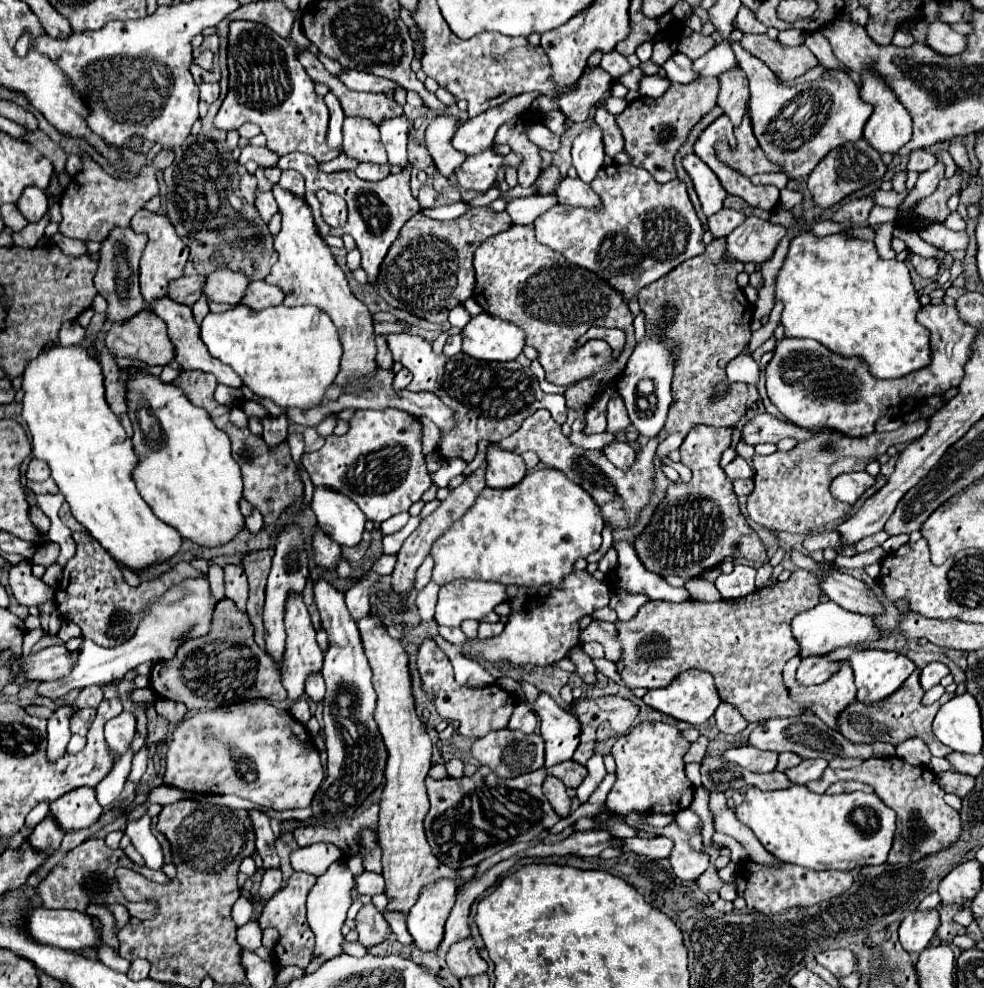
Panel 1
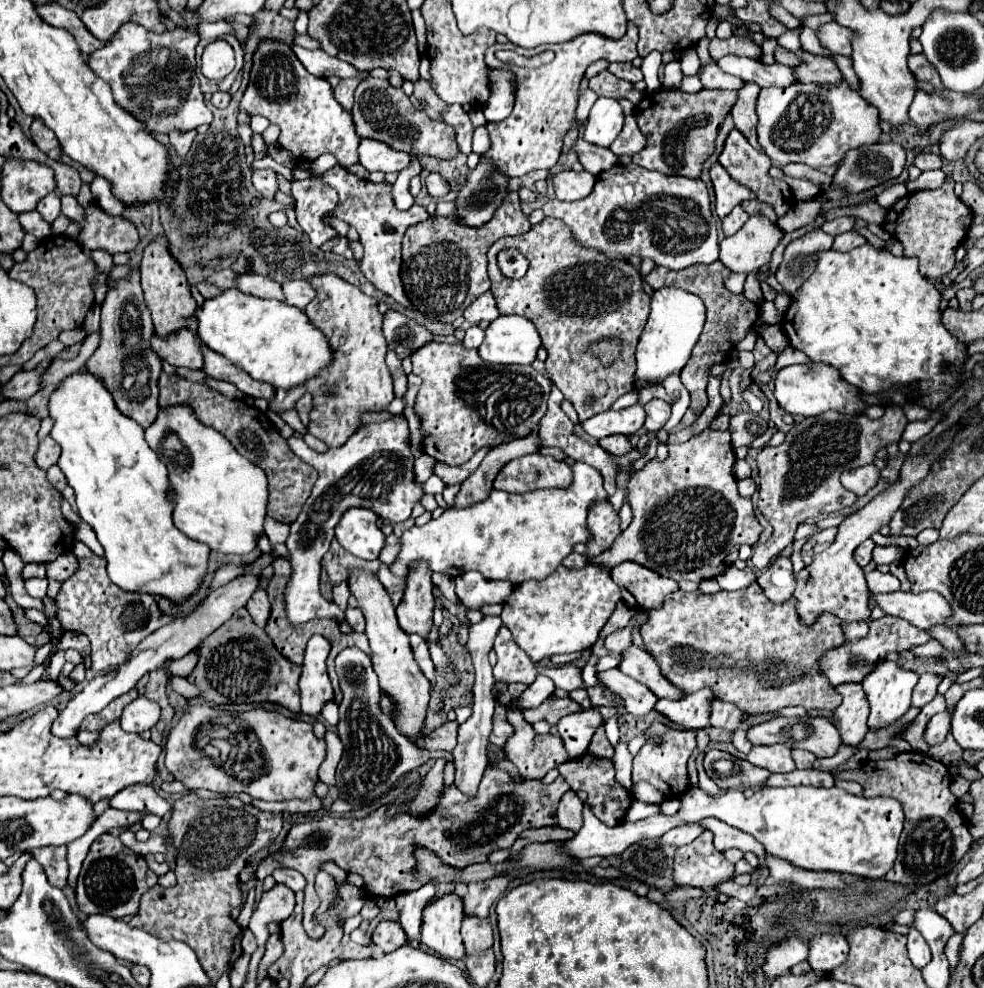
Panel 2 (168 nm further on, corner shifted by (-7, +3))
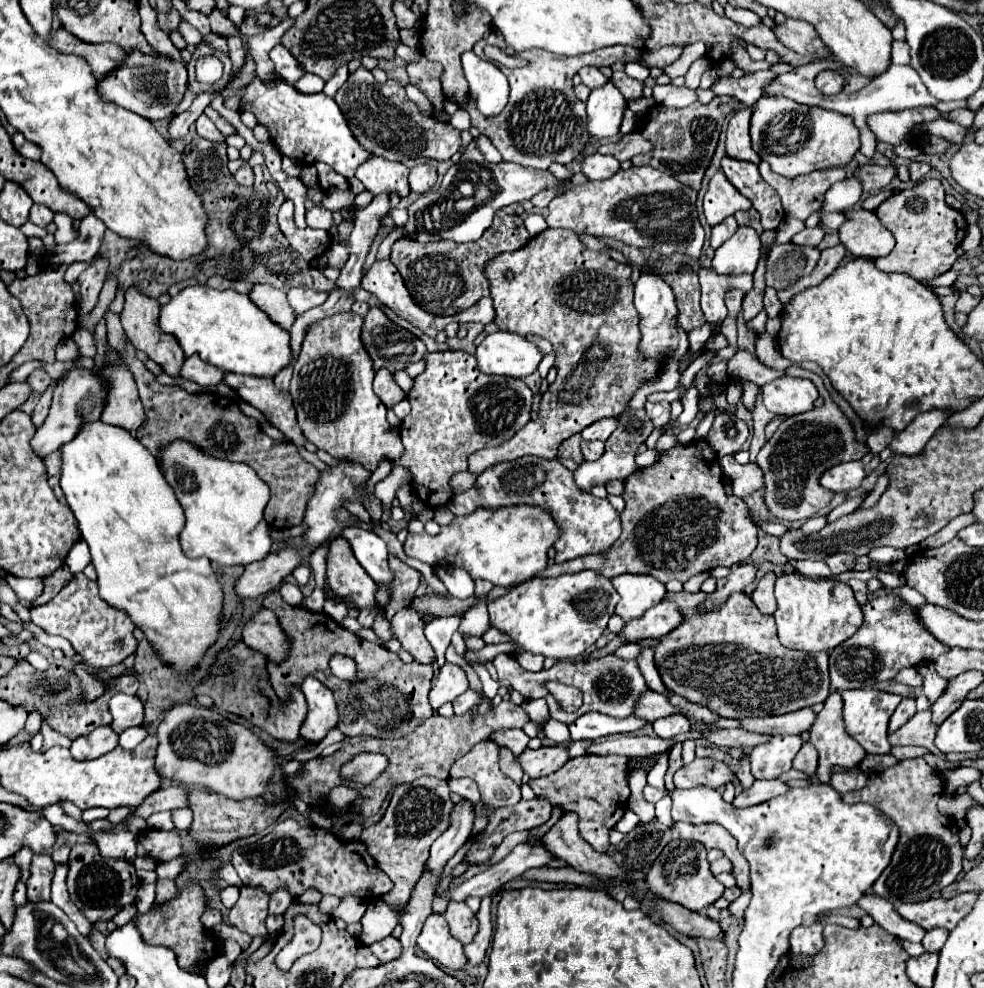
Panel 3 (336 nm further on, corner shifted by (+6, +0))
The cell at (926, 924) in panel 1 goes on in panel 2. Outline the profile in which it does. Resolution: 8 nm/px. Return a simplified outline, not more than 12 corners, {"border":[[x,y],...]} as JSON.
{"border":[[915,927],[907,935],[909,959],[923,969],[931,957],[929,945]]}

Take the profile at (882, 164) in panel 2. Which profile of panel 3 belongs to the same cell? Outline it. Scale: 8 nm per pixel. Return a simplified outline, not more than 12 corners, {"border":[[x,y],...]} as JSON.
{"border":[[860,166],[854,176],[864,192],[876,192],[890,184],[894,166]]}

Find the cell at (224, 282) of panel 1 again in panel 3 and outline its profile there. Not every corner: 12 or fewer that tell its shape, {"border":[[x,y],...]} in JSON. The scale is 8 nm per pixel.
{"border":[[258,284],[248,296],[286,332],[296,320],[282,290]]}

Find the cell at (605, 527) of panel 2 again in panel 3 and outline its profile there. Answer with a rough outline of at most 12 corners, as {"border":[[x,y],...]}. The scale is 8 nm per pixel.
{"border":[[556,458],[484,470],[448,508],[544,508],[556,562],[606,552],[620,514]]}

